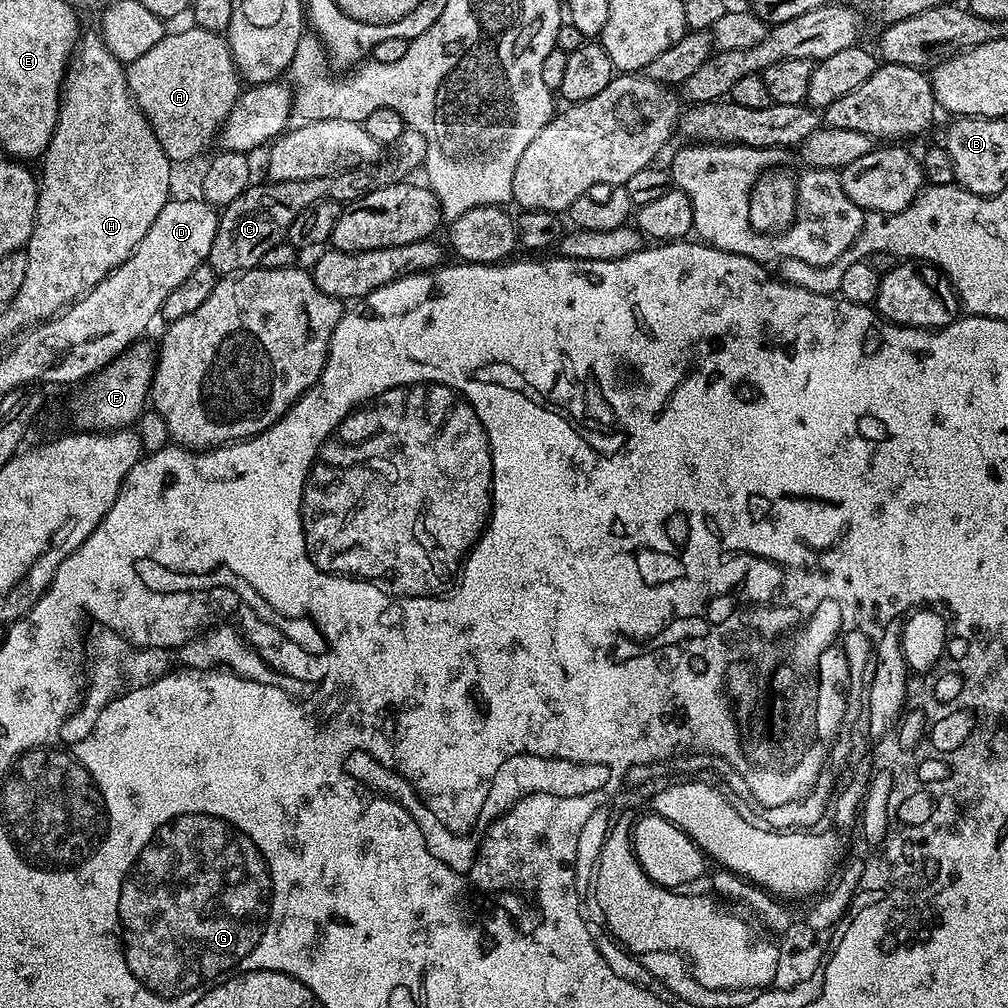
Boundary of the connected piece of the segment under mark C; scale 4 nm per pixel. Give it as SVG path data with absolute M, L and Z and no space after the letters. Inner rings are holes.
M405 127L403 134L391 145L392 157L381 158L374 164L364 164L360 168L342 170L338 174L330 174L326 178L302 178L286 182L253 183L241 196L234 198L228 207L219 213L218 230L214 234L214 246L210 246L207 263L221 277L244 272L247 268L259 265L262 254L273 246L285 243L290 225L306 206L314 206L314 202L333 200L342 206L353 204L360 196L370 194L379 188L407 181L412 171L419 169L424 163L426 154L426 138L418 134L418 130Z

